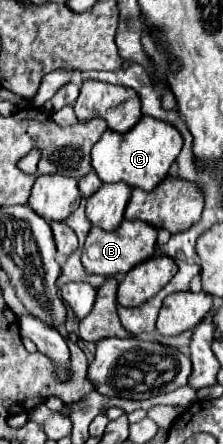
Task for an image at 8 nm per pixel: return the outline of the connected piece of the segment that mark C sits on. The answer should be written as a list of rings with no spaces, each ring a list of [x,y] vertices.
[[[144,115],[126,133],[116,133],[108,129],[102,135],[102,139],[92,147],[92,167],[102,179],[102,183],[124,181],[130,187],[152,191],[168,175],[168,169],[176,161],[180,149],[182,149],[182,135],[176,131],[174,125]]]

